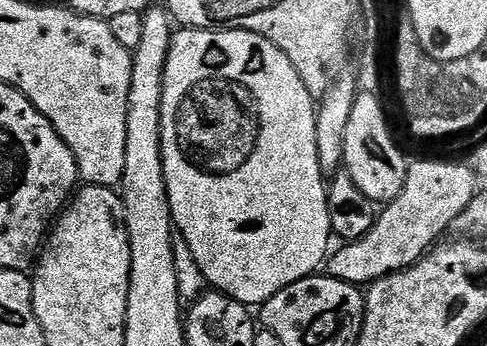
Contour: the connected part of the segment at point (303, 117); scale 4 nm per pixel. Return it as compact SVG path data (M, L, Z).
M180 27L172 34L170 49L166 55L164 82L162 83L162 111L160 123L160 146L162 167L166 179L166 191L170 199L172 224L175 232L190 247L194 263L202 271L205 282L215 292L225 293L230 299L249 307L264 305L278 291L313 276L316 269L325 264L329 256L328 244L334 241L328 210L328 187L326 175L318 163L318 135L316 134L317 102L306 91L306 83L294 71L294 63L262 35L254 35L241 29L189 29Z

